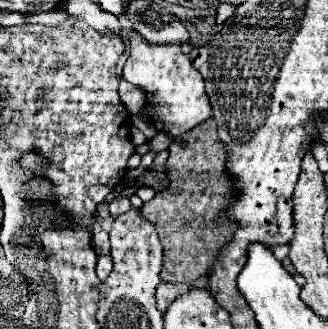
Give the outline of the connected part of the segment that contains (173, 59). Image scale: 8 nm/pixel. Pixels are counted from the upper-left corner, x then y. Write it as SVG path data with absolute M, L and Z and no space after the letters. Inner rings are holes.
M129 30L127 42L131 46L131 56L123 68L123 78L147 94L147 104L151 108L149 118L153 120L157 132L167 132L177 138L211 118L211 106L205 94L203 78L193 68L189 56L181 52L179 44L149 44L135 30Z

